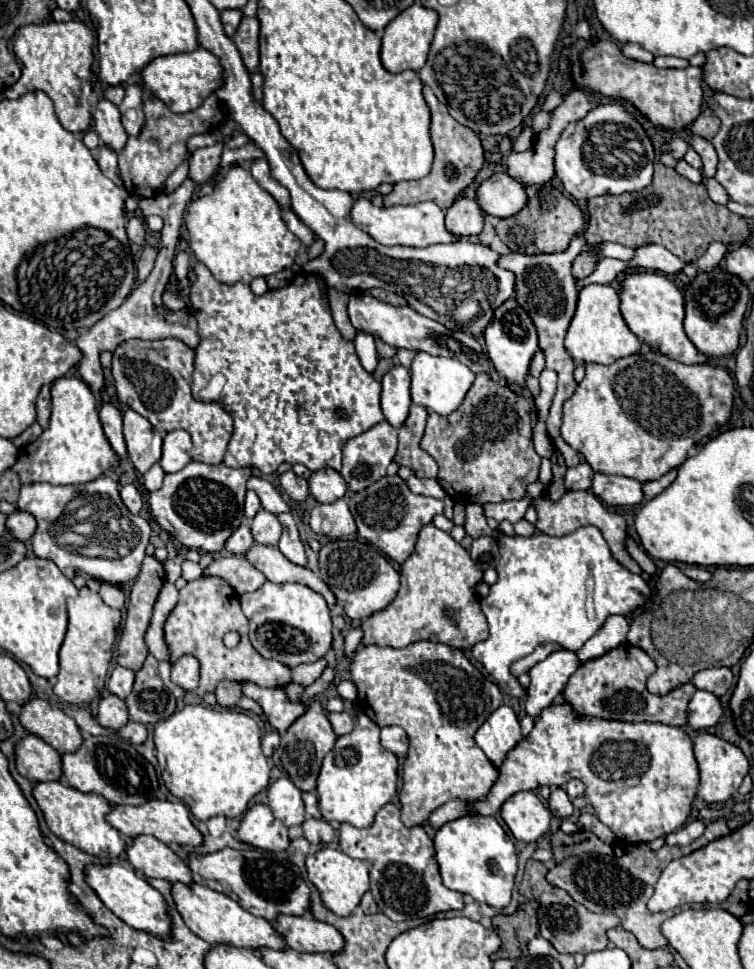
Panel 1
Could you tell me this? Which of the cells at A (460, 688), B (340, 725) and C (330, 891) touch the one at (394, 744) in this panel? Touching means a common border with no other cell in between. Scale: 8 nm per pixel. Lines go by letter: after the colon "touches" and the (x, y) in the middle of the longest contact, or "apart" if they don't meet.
A: touches (404, 732)
B: apart
C: apart

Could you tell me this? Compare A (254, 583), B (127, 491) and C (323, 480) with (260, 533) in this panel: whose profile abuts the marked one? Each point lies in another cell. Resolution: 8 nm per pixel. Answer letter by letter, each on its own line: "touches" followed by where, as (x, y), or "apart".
A: apart
B: apart
C: apart

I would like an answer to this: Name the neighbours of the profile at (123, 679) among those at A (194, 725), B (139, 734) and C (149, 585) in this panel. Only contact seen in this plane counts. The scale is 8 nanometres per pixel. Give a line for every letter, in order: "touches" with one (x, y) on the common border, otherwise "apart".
A: apart
B: apart
C: touches (126, 667)

